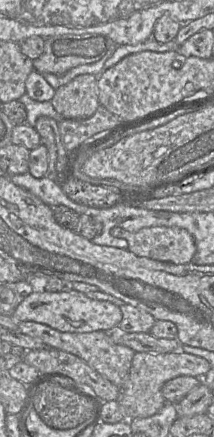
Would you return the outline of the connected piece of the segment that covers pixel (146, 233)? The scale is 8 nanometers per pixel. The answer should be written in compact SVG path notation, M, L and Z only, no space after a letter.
M145 227L135 233L122 229L121 238L127 240L127 250L133 254L162 262L186 264L196 253L193 236L179 227Z

